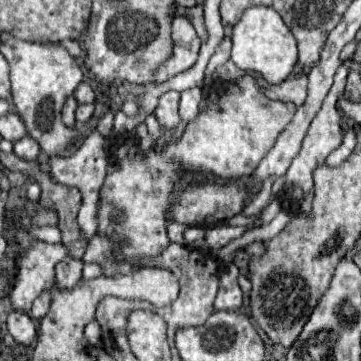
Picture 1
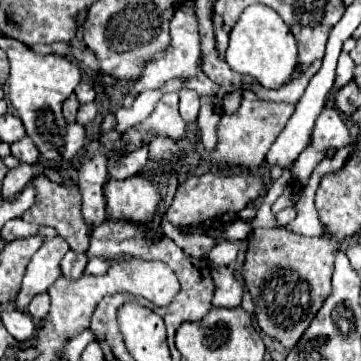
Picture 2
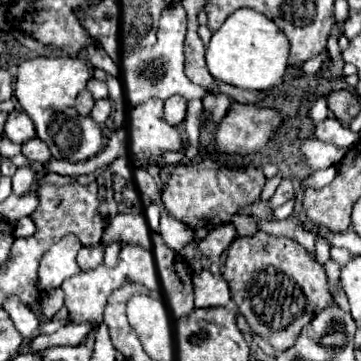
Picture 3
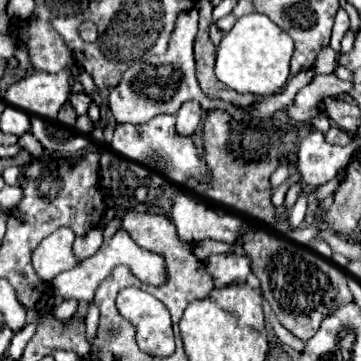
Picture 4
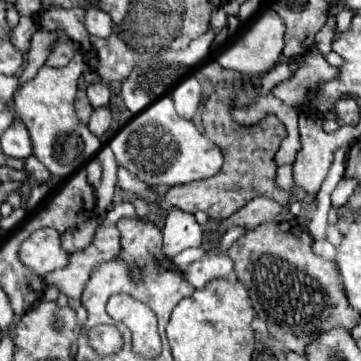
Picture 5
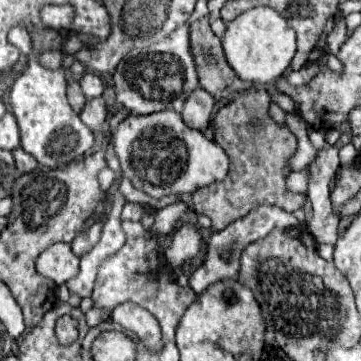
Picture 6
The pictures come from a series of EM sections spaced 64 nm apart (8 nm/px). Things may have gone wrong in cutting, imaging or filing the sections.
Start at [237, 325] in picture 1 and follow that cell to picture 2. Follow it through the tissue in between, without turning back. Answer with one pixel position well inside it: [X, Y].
[222, 357]

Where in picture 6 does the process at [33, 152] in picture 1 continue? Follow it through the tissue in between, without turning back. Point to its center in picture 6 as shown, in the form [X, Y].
[26, 163]

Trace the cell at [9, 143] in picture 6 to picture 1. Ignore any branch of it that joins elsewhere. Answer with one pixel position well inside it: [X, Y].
[12, 128]

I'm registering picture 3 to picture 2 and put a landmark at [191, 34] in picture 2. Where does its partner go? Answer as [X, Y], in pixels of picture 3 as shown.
[176, 37]

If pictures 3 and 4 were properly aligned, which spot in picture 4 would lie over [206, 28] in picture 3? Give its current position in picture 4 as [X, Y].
[217, 32]

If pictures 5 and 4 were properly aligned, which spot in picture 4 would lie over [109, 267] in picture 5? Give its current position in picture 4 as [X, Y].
[119, 264]

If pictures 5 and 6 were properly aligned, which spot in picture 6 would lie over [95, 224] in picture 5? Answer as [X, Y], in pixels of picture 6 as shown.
[102, 231]

